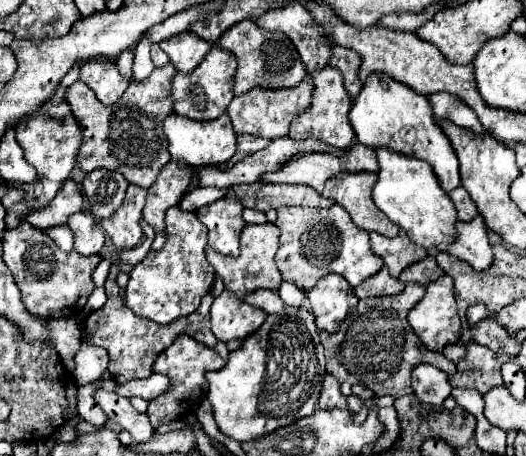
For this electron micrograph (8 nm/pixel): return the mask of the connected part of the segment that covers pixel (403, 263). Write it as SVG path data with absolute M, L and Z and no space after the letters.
M403 229L395 237L383 237L381 233L373 231L369 233L369 239L371 239L371 251L385 261L391 277L395 279L407 265L413 265L427 257L427 249L415 245Z

